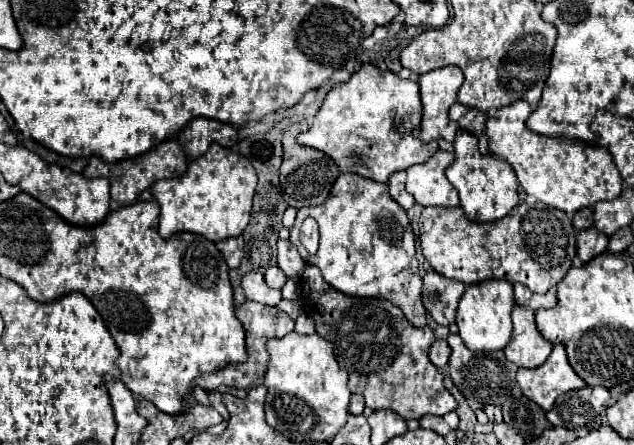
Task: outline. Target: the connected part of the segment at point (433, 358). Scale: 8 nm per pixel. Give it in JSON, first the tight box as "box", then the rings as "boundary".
{"box":[428,340,450,370],"boundary":[[[436,340],[436,342],[430,346],[428,358],[430,358],[430,362],[432,362],[436,368],[444,370],[446,364],[448,364],[448,358],[450,358],[450,346],[446,344],[446,340]]]}

